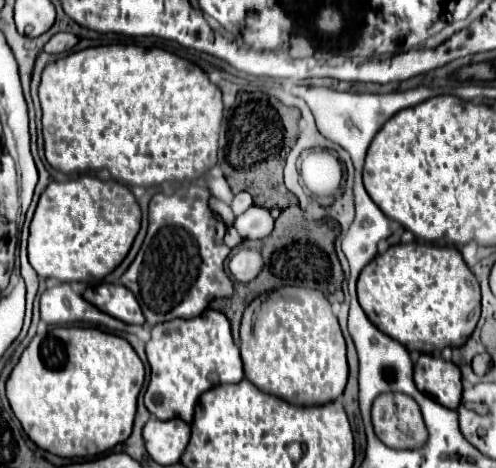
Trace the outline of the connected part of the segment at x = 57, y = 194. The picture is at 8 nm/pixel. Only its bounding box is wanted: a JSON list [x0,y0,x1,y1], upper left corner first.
[28,174,140,281]

